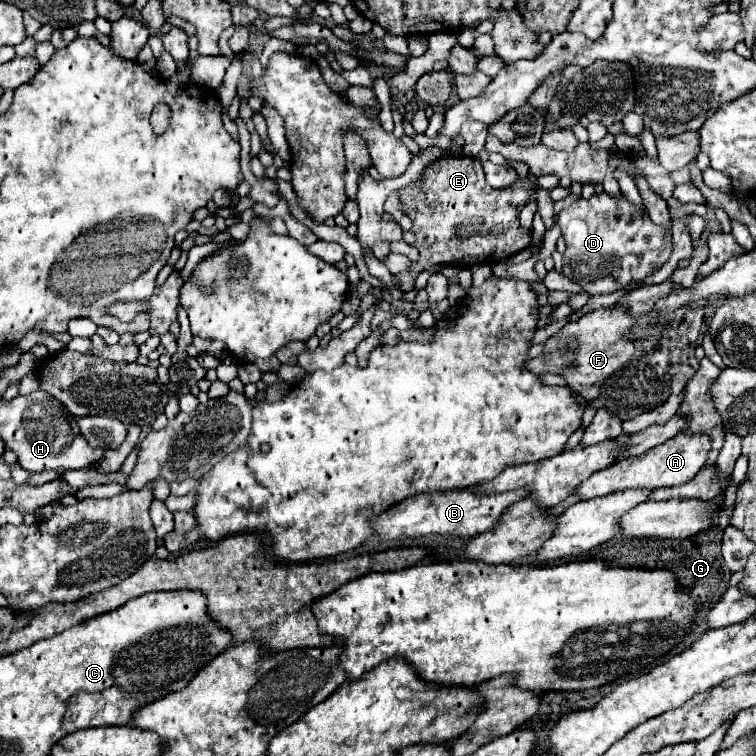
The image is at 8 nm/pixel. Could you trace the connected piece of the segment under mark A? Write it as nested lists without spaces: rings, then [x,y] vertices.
[[[678,434],[672,440],[640,454],[640,456],[630,456],[628,460],[620,460],[604,470],[594,472],[588,480],[584,480],[578,488],[576,494],[584,500],[596,498],[596,496],[606,496],[616,490],[628,490],[628,488],[662,488],[662,486],[678,486],[686,484],[696,476],[706,466],[708,452],[710,452],[710,442],[708,436],[704,434]]]

